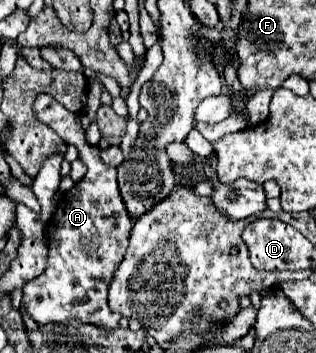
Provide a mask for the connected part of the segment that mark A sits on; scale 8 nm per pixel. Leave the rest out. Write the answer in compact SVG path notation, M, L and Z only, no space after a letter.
M51 96L37 98L35 114L41 122L51 126L63 142L77 146L79 158L87 164L87 174L59 198L59 204L45 226L49 234L47 270L37 280L23 286L21 306L25 306L27 316L31 316L37 324L79 318L103 328L117 328L121 316L109 310L107 290L119 260L123 260L129 232L133 228L117 188L117 170L101 162L99 148L87 144L79 114L69 112Z

